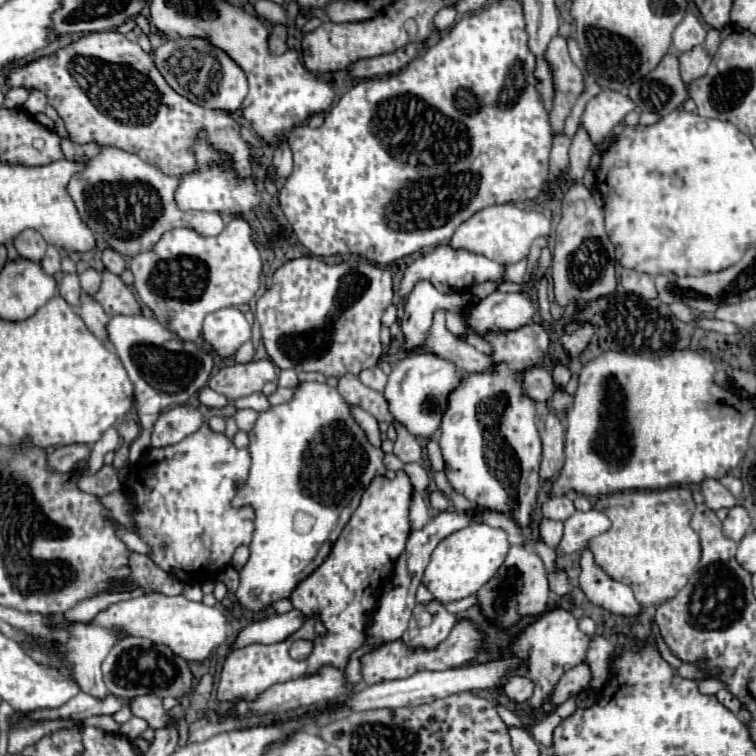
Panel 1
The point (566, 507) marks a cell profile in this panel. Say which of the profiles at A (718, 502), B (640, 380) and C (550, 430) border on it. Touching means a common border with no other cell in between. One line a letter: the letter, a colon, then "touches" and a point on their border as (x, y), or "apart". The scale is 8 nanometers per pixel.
A: apart
B: touches (558, 495)
C: apart

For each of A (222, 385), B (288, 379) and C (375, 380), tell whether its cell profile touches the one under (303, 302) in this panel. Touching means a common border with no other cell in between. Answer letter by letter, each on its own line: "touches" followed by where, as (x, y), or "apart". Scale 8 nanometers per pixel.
A: touches (272, 362)
B: touches (289, 368)
C: touches (367, 368)

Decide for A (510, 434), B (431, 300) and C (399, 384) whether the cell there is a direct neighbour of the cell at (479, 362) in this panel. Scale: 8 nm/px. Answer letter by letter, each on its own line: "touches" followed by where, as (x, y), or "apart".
A: touches (492, 360)
B: touches (431, 326)
C: touches (445, 358)

